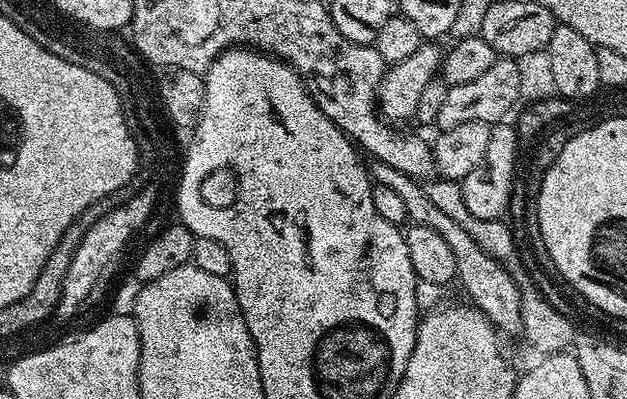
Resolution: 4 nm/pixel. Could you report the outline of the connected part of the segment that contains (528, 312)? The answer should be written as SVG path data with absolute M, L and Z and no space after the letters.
M436 177L423 182L424 192L433 201L438 209L446 217L451 217L466 233L470 234L474 243L478 245L488 256L494 257L501 266L510 273L511 280L520 287L520 308L522 309L522 327L521 334L524 335L527 343L536 349L540 355L554 355L565 352L575 337L576 331L573 323L562 313L560 313L550 302L546 301L538 291L533 277L522 263L516 249L516 241L513 233L506 225L507 222L498 219L486 219L475 217L470 213L470 209L463 200L462 189L457 180Z

